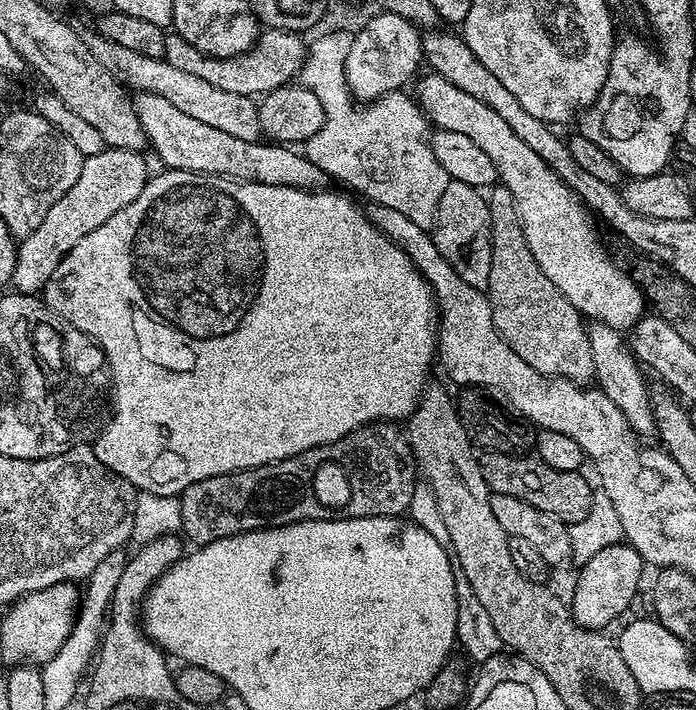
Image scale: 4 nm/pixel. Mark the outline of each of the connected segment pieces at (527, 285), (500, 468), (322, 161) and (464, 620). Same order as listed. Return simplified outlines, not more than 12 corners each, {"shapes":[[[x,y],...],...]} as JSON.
{"shapes":[[[514,194],[486,199],[492,324],[526,366],[587,385],[585,317],[534,262]],[[484,452],[489,492],[569,526],[590,514],[594,484],[532,454]],[[317,35],[298,80],[324,125],[302,155],[431,229],[449,178],[407,91],[358,106],[353,35]],[[417,485],[408,516],[450,559],[458,599],[456,639],[481,664],[503,644],[475,597],[437,500]]]}

